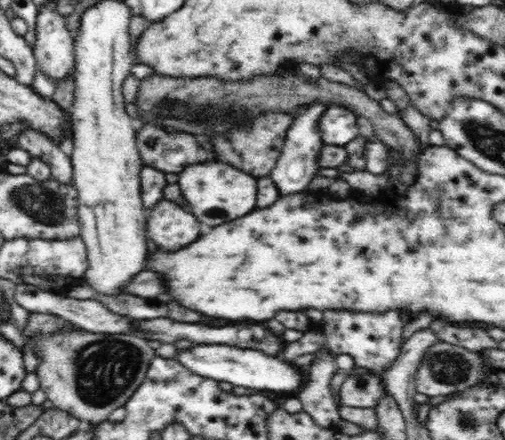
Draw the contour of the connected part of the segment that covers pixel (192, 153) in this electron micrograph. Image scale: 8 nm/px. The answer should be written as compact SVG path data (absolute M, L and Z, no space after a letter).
M153 124L139 128L136 142L144 164L164 173L179 174L189 164L203 164L214 158L196 136L185 131L169 132Z

